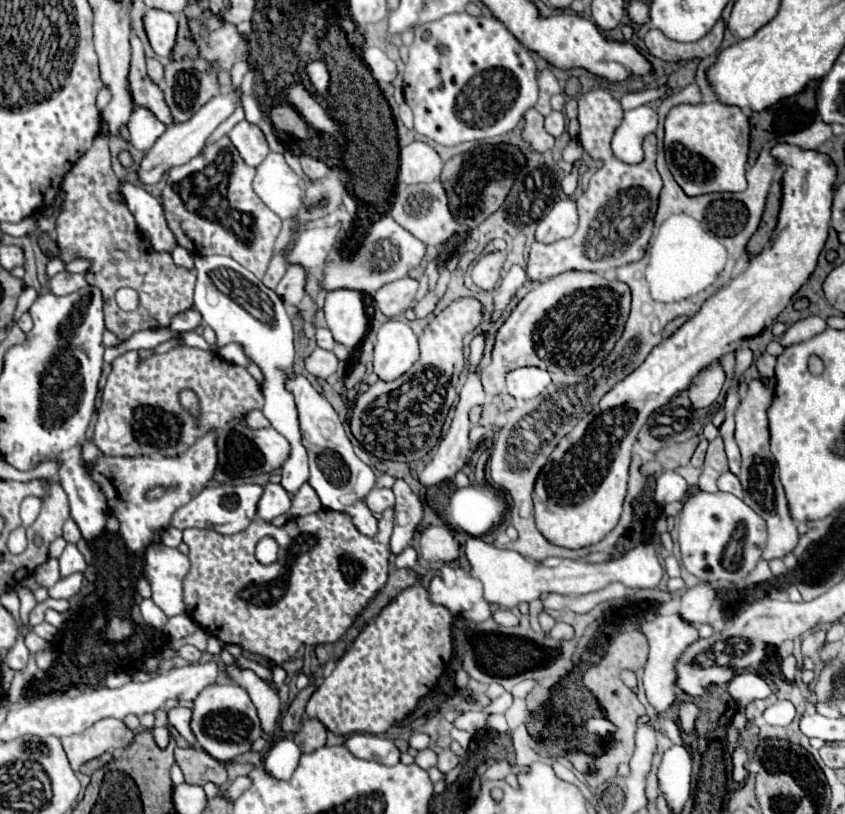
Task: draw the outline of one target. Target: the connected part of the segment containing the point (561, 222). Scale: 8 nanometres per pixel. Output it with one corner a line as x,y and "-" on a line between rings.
562,198
538,222
534,240
542,242
542,244
552,244
556,240
568,238
576,232
576,224
578,224
578,216
576,216
574,200

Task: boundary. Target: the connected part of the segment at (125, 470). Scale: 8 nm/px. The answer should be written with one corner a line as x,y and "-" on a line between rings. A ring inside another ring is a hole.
216,430
200,436
192,446
178,458
126,458
126,456
98,456
94,464
84,462
90,478
100,486
104,496
110,496
110,512
120,522
120,536
132,554
142,554
156,532
168,528
168,520
180,504
186,504
192,496
200,494
206,484
214,478
218,466
-
152,486
166,486
168,492
160,500
144,500
144,492

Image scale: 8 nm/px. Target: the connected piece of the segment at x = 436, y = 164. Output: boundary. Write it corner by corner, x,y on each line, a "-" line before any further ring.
412,142
400,150
400,168
398,180
404,184
432,182
440,178
442,160
432,146
426,142

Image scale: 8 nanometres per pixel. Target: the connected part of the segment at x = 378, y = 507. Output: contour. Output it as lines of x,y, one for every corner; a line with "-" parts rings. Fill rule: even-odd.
374,488
368,492
368,496
364,498
364,502
368,504
368,508
374,514
382,514
386,508
394,506
394,492
386,490
386,488

